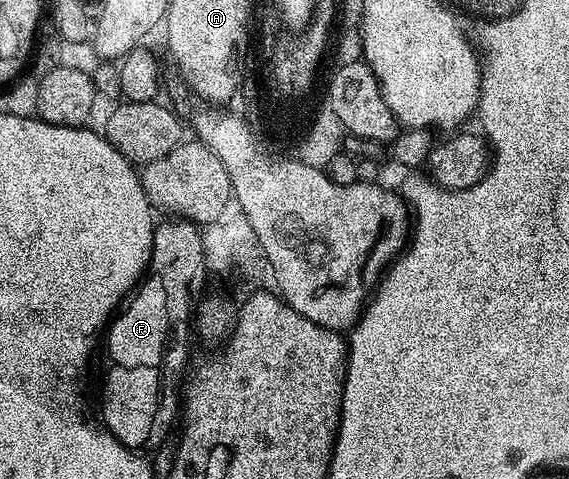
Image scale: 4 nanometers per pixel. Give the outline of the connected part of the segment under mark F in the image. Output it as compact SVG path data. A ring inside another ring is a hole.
M152 275L146 277L130 295L124 308L112 319L105 336L105 343L107 342L107 348L112 358L110 361L121 367L149 366L159 368L166 355L165 338L169 336L169 311L167 310L167 294L164 293L163 280Z

